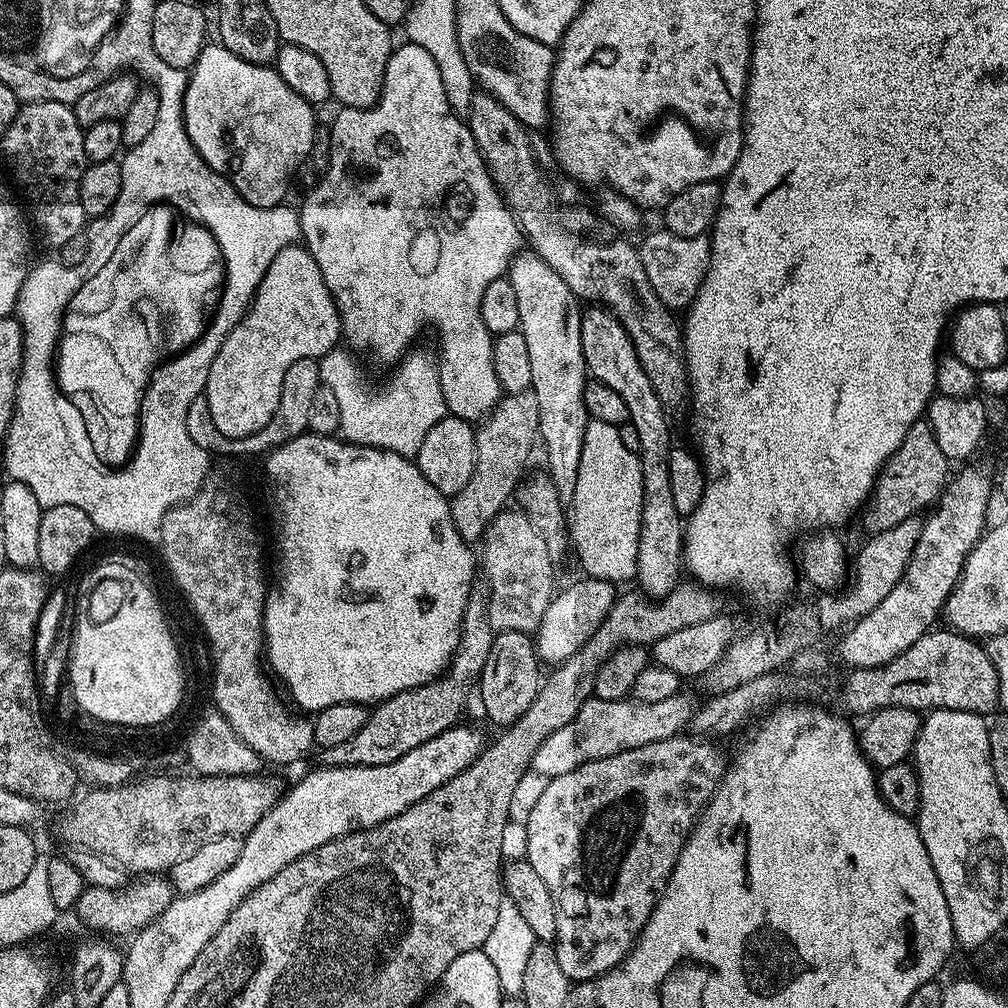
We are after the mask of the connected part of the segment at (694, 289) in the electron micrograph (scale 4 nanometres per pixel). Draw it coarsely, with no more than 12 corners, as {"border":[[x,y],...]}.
{"border":[[707,235],[639,241],[642,270],[667,308],[687,309],[712,253]]}

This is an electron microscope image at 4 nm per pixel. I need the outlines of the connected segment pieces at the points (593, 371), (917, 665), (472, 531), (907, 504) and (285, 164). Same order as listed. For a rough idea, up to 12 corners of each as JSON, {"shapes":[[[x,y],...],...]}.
{"shapes":[[[613,312],[580,318],[588,375],[626,402],[638,434],[642,518],[635,579],[681,583],[684,525],[670,487],[665,412]],[[930,630],[882,666],[851,669],[843,711],[890,706],[983,717],[1000,702],[987,647]],[[530,390],[476,428],[474,474],[450,500],[465,544],[515,497],[539,434]],[[927,419],[881,468],[864,512],[875,534],[939,500],[950,462]],[[200,51],[184,129],[259,208],[285,203],[316,112],[275,67]]]}

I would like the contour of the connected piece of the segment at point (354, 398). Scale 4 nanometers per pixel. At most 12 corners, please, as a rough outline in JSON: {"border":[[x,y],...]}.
{"border":[[347,347],[318,361],[341,439],[415,457],[450,412],[437,357],[409,351],[377,388]]}

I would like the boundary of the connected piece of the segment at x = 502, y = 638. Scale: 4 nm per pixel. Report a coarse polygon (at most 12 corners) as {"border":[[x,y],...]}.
{"border":[[496,632],[478,696],[499,726],[538,694],[542,662],[526,632]]}

